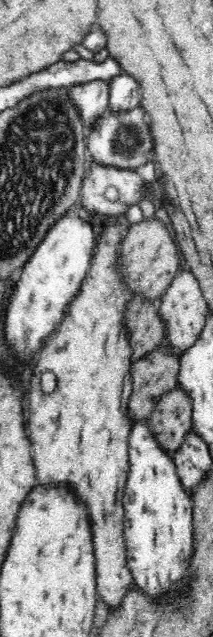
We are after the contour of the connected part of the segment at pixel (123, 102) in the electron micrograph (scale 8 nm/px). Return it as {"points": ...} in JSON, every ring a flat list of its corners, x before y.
{"points":[[120,74,108,80,110,112,127,112,140,106,141,91,138,81,128,74]]}

